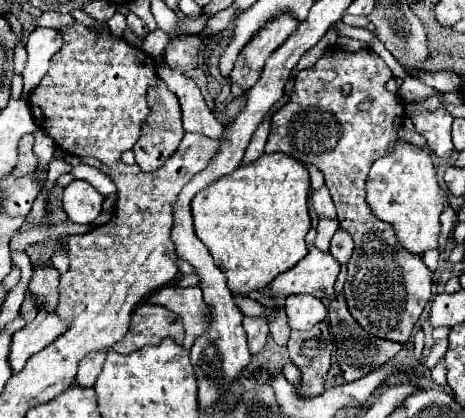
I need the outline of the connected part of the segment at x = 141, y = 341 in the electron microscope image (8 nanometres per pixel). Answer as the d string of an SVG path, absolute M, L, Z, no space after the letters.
M144 302L136 306L136 312L132 312L130 330L124 336L124 340L114 344L114 350L120 354L130 354L140 350L142 346L160 344L162 338L172 338L174 342L182 344L182 320L178 320L178 316L174 316L174 312L170 312L164 306Z

